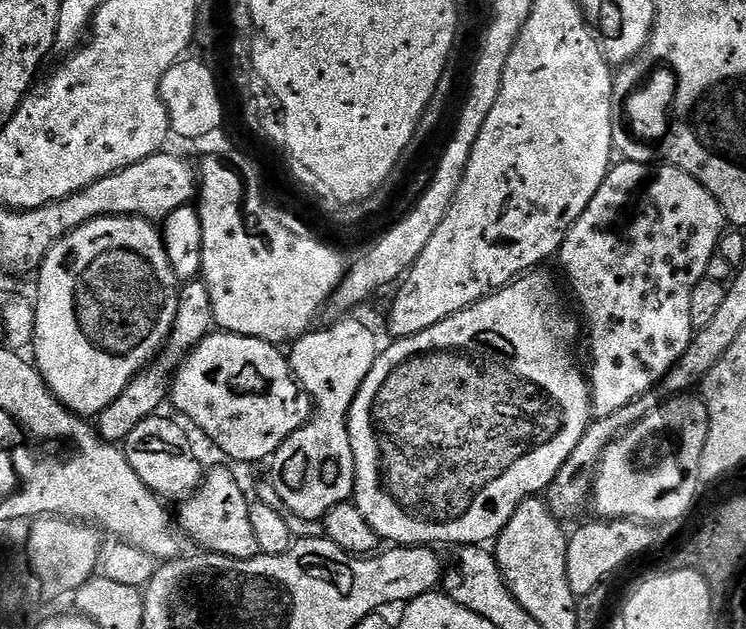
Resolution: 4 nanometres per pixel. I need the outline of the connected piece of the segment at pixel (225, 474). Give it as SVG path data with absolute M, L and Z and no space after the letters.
M216 468L209 471L203 483L179 506L180 514L176 520L182 532L205 551L218 552L222 556L233 556L239 560L249 560L261 555L258 542L254 542L254 529L250 521L250 500L246 498L244 488L236 481L236 476L228 468Z

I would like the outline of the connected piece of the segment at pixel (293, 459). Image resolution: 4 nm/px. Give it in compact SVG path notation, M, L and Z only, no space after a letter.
M341 318L328 326L332 328L317 327L315 330L305 332L291 345L292 352L287 353L292 374L311 398L314 411L312 419L307 424L301 426L294 434L290 434L286 442L282 442L282 446L270 457L270 465L272 464L272 488L277 496L275 499L293 517L296 515L300 520L323 521L331 508L349 503L356 490L356 467L348 433L348 411L352 408L362 382L366 382L366 374L370 374L374 366L378 347L376 348L375 334L362 321L352 319Z

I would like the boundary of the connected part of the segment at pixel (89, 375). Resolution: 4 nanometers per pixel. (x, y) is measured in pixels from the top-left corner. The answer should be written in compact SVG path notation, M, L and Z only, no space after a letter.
M99 216L82 226L78 226L73 232L68 232L52 247L50 254L46 254L43 264L38 269L40 285L36 288L36 296L34 295L36 306L34 363L40 372L40 377L44 379L46 386L51 390L59 404L66 406L75 416L81 418L99 417L101 412L108 409L110 402L114 402L114 398L118 398L118 394L122 394L122 390L126 390L128 383L155 361L164 345L168 343L172 334L172 327L176 325L176 311L178 310L180 293L175 287L173 289L164 288L164 276L171 277L172 275L173 270L170 266L170 258L166 254L161 229L153 221L144 220L140 216Z

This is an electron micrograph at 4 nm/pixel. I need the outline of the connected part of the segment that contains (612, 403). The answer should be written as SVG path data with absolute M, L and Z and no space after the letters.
M624 160L613 163L611 170L608 171L608 176L602 182L602 186L598 186L598 194L594 194L594 198L590 198L590 206L586 206L586 210L578 218L578 222L574 222L574 226L570 226L558 253L558 261L560 260L565 274L568 275L568 284L572 287L572 292L576 295L581 310L584 311L584 320L588 323L589 330L592 331L592 337L588 340L588 348L592 351L592 369L587 369L586 375L588 387L592 393L590 412L596 420L614 414L616 410L629 406L630 403L642 399L648 393L655 393L663 385L668 372L686 354L694 337L690 310L687 306L664 308L664 304L672 304L675 300L688 301L694 285L705 279L706 270L710 266L710 258L717 255L720 238L725 231L726 221L722 206L716 201L714 194L710 194L710 190L706 186L702 186L702 182L698 182L693 176L686 174L686 170L663 162L639 164L633 160Z

